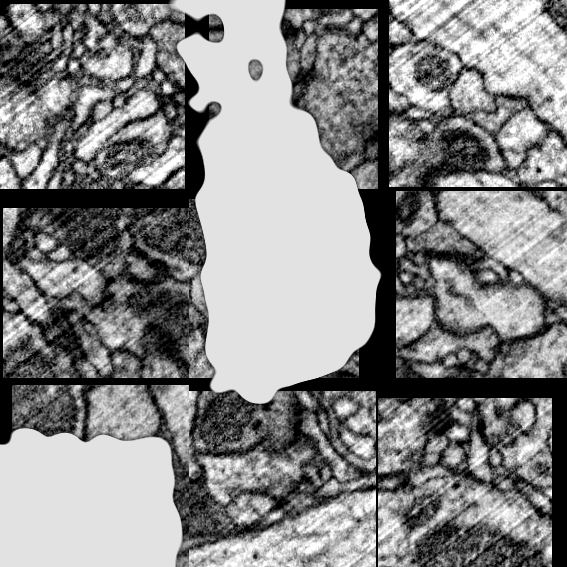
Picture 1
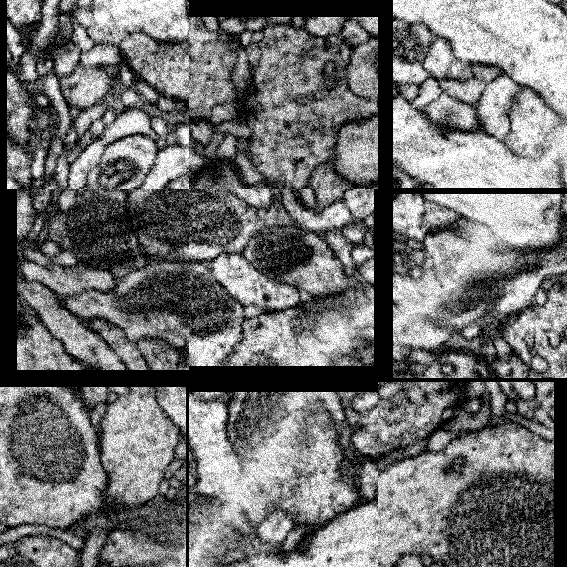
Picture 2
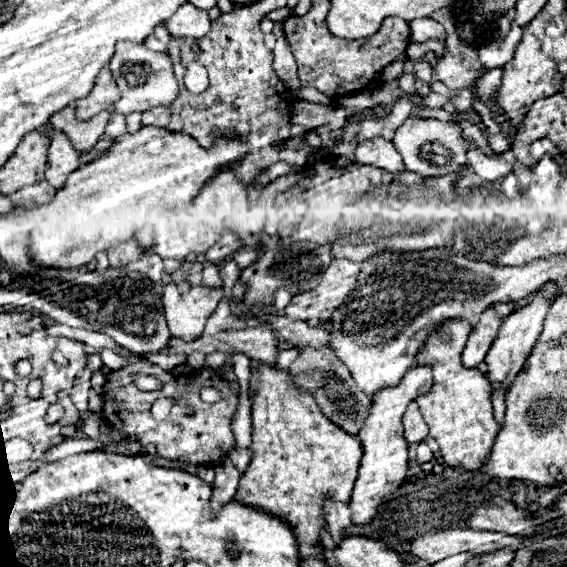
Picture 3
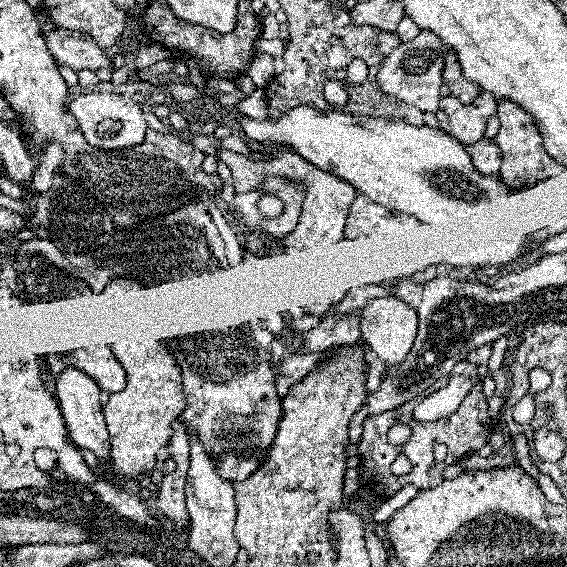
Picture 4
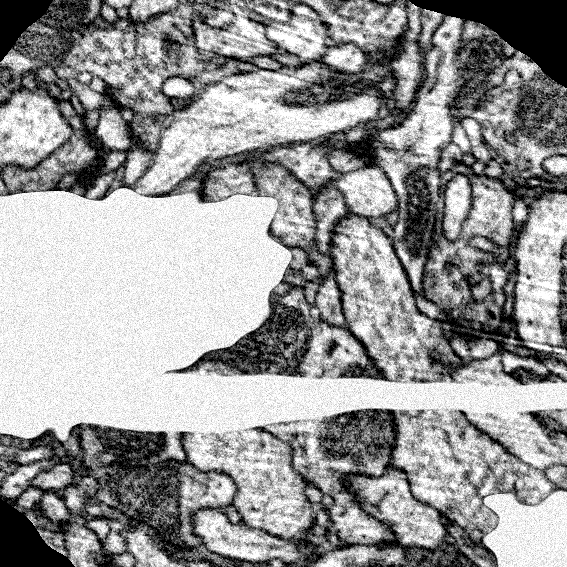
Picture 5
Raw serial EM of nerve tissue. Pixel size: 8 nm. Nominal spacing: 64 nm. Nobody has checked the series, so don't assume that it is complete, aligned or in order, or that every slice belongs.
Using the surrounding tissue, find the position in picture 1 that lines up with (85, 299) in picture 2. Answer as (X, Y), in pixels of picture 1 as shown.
(65, 295)

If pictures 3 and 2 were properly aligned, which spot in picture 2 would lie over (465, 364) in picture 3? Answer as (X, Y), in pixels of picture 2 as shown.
(127, 394)

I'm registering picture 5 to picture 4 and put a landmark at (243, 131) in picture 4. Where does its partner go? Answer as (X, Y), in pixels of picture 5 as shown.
(156, 189)

